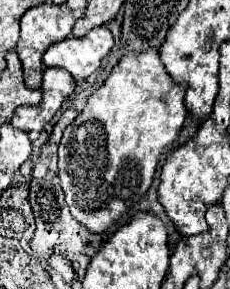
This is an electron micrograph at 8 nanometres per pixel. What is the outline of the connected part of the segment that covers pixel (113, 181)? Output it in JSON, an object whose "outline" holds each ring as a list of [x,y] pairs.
{"outline":[[[145,51],[145,53],[137,53],[137,55],[125,55],[125,57],[119,61],[119,65],[111,71],[111,75],[107,77],[107,81],[89,97],[89,101],[87,101],[85,109],[81,111],[81,115],[79,115],[73,123],[69,123],[69,127],[65,129],[65,133],[63,133],[63,137],[61,137],[61,143],[59,143],[59,179],[61,179],[61,187],[63,187],[65,201],[67,201],[67,205],[69,205],[71,215],[73,215],[87,231],[91,231],[91,233],[105,233],[111,225],[115,225],[115,223],[131,209],[131,205],[135,205],[135,201],[139,201],[139,199],[147,193],[147,189],[151,187],[151,181],[153,181],[153,175],[155,175],[159,157],[163,155],[165,147],[169,147],[171,143],[177,141],[179,131],[181,131],[181,127],[183,127],[183,121],[185,121],[185,115],[187,115],[183,97],[185,97],[185,87],[177,87],[177,85],[169,79],[169,75],[167,75],[167,71],[165,71],[165,67],[163,67],[163,63],[161,63],[157,51]]]}

